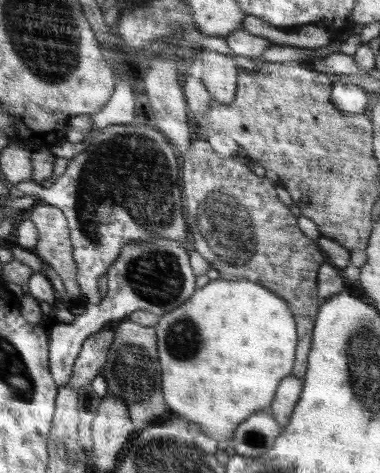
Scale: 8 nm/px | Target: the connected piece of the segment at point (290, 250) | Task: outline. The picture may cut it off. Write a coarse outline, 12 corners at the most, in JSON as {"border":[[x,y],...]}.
{"border":[[207,140],[180,154],[195,251],[287,301],[303,380],[318,242],[275,184]]}

